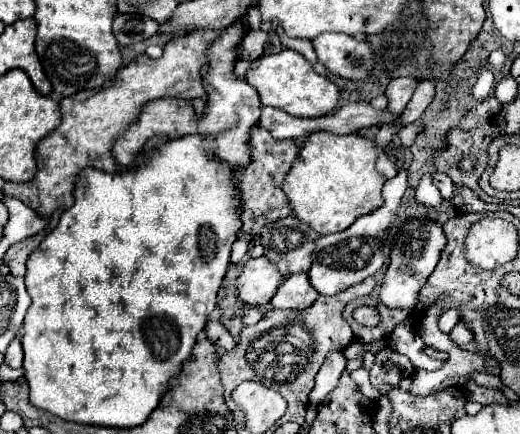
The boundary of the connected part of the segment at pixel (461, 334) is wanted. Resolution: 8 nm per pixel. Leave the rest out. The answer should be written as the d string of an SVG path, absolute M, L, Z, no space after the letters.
M459 321L459 323L453 327L453 331L449 333L449 337L451 337L457 345L465 345L465 343L473 341L473 333L471 333L471 329L469 329L463 321Z

